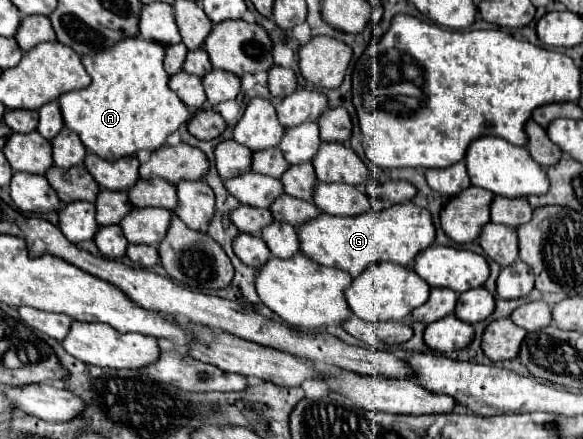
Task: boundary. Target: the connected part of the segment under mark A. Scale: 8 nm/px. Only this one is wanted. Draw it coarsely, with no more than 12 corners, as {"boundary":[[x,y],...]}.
{"boundary":[[164,47],[82,55],[64,127],[102,159],[156,151],[190,119]]}

